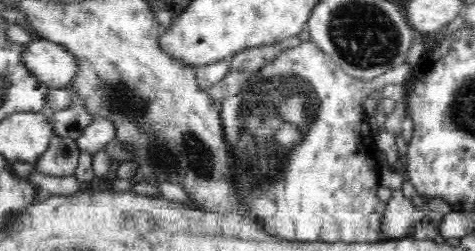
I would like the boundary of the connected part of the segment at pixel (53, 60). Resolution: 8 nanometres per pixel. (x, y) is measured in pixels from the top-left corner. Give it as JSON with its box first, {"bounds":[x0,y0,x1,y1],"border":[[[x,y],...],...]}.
{"bounds":[21,37,77,88],"border":[[[33,37],[30,43],[22,45],[21,57],[26,69],[49,88],[65,88],[77,70],[74,57],[50,40]]]}

